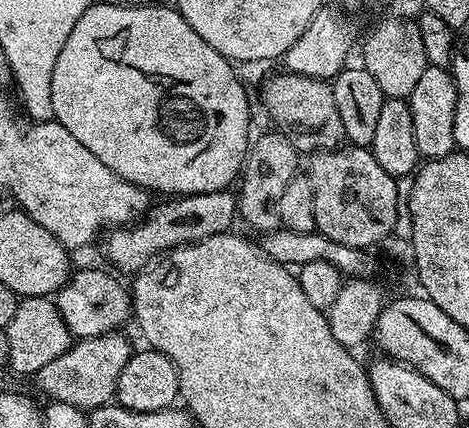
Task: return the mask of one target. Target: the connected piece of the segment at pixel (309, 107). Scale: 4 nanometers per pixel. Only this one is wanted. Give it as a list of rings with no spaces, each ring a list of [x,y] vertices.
[[[280,69],[264,83],[260,91],[264,111],[273,119],[280,134],[296,146],[297,152],[331,151],[345,142],[342,121],[334,106],[332,84],[327,79],[311,79],[287,69]]]

